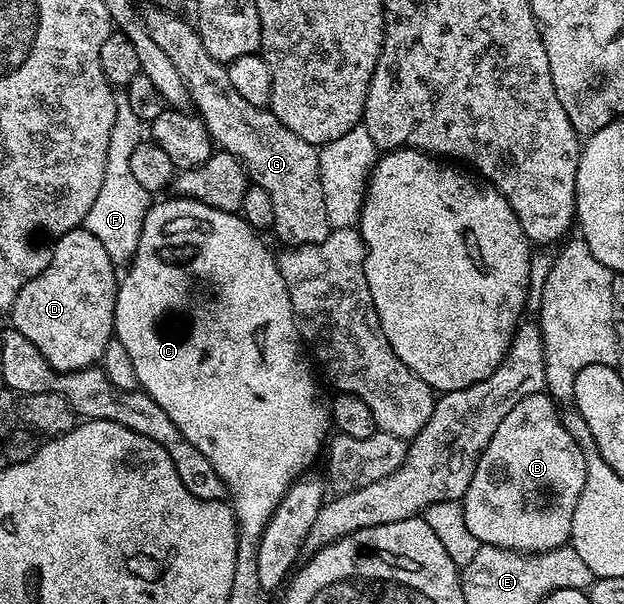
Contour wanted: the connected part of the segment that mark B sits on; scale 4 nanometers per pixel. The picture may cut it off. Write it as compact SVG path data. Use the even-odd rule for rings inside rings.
M545 392L531 394L531 398L523 398L523 402L519 402L519 406L515 406L515 410L511 410L511 414L507 414L507 418L503 418L503 422L499 422L499 430L495 430L495 434L491 434L491 442L487 442L487 446L477 460L471 478L471 486L467 486L467 494L463 501L463 518L467 522L467 530L471 530L471 534L475 534L475 538L480 544L490 544L519 553L545 552L568 545L571 534L571 517L575 514L575 502L579 502L579 493L583 490L584 477L585 459L575 438L571 438L571 434L567 434L567 430L563 430L561 413L553 397Z

